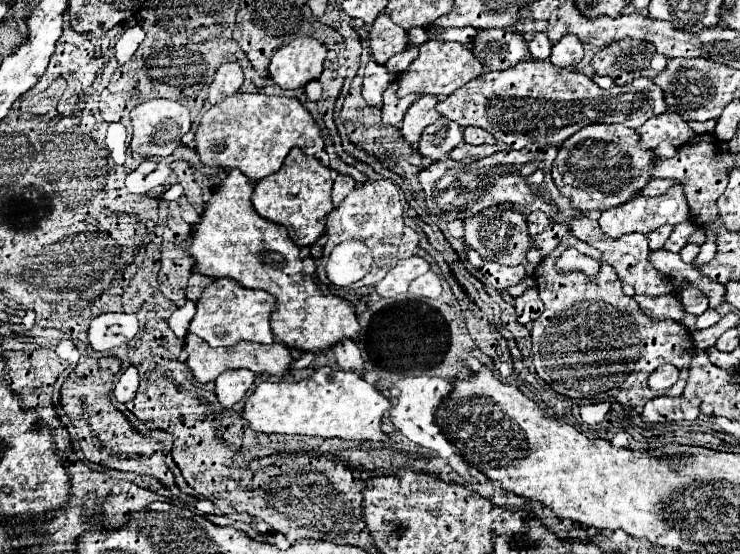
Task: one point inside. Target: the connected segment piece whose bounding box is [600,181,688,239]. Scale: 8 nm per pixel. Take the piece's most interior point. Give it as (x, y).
(642, 214)

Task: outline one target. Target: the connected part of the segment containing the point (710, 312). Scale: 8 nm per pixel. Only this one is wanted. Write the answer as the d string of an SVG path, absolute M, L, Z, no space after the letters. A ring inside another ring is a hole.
M706 309L702 315L698 315L698 317L696 317L696 329L712 327L718 319L720 319L720 315L718 315L714 309Z

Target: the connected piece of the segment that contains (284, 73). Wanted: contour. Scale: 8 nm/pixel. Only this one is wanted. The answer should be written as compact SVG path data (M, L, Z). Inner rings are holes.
M300 37L276 49L268 65L270 77L282 89L298 89L320 77L326 49L312 37Z

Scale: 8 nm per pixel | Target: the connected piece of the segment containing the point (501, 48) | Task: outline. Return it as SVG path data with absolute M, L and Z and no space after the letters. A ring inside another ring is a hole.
M506 29L480 31L474 37L474 43L470 43L470 51L484 65L484 69L492 71L504 71L522 59L530 59L524 37Z

